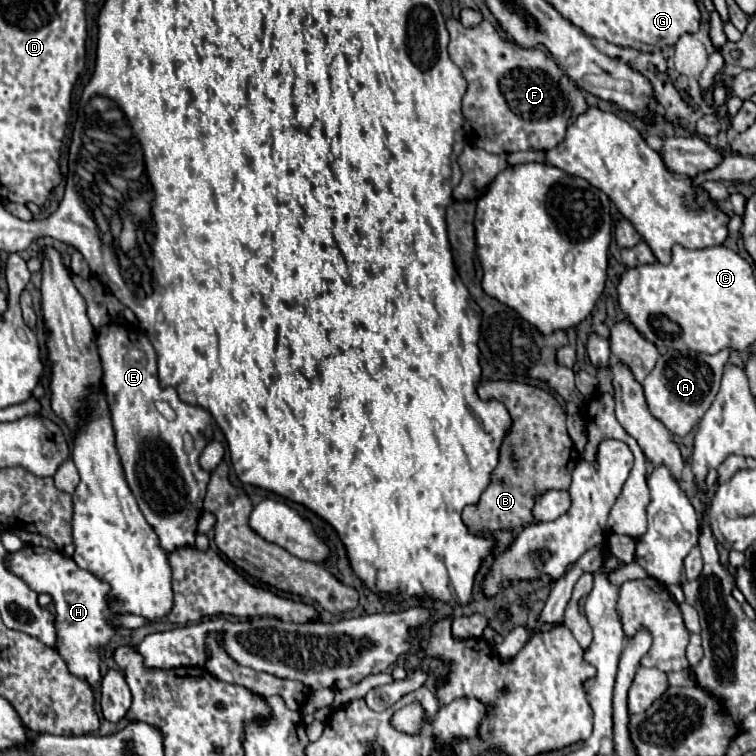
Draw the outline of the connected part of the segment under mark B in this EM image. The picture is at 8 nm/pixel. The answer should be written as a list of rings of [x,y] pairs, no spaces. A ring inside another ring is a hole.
[[[482,382],[476,388],[482,400],[502,402],[512,418],[512,426],[500,446],[500,460],[492,472],[492,482],[482,492],[480,502],[462,510],[462,522],[472,534],[510,530],[534,522],[532,508],[536,494],[548,490],[568,490],[570,474],[580,456],[566,432],[566,412],[554,396],[530,384],[520,382]]]

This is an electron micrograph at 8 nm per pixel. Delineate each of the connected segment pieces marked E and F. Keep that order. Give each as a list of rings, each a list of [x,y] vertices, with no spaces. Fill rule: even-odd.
[[[116,318],[112,324],[98,330],[98,354],[104,370],[104,392],[110,404],[110,414],[114,422],[116,432],[116,448],[124,466],[126,480],[130,484],[132,494],[138,500],[138,506],[146,518],[146,522],[154,528],[154,532],[160,538],[160,546],[168,552],[180,548],[180,546],[194,546],[196,538],[196,522],[202,516],[202,502],[206,494],[210,473],[200,468],[198,458],[208,444],[208,424],[212,422],[212,416],[208,410],[200,406],[186,404],[178,398],[174,388],[162,388],[158,380],[158,366],[156,366],[156,352],[148,340],[148,336],[130,324],[126,324],[120,318]],[[156,400],[164,400],[172,406],[176,412],[176,420],[166,420],[154,406]]]
[[[448,20],[450,32],[448,52],[468,80],[462,102],[466,142],[494,152],[548,150],[564,140],[570,124],[568,100],[562,94],[560,80],[564,72],[540,48],[516,50],[512,42],[504,42],[494,24],[482,20],[474,28],[464,28],[460,20]]]

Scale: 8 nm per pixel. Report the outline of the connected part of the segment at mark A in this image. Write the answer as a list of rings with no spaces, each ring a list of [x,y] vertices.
[[[728,348],[712,356],[678,350],[668,350],[664,356],[660,356],[654,370],[642,382],[652,416],[658,418],[672,434],[686,436],[706,414],[708,406],[714,402],[720,390],[720,380],[728,356],[730,356]]]

